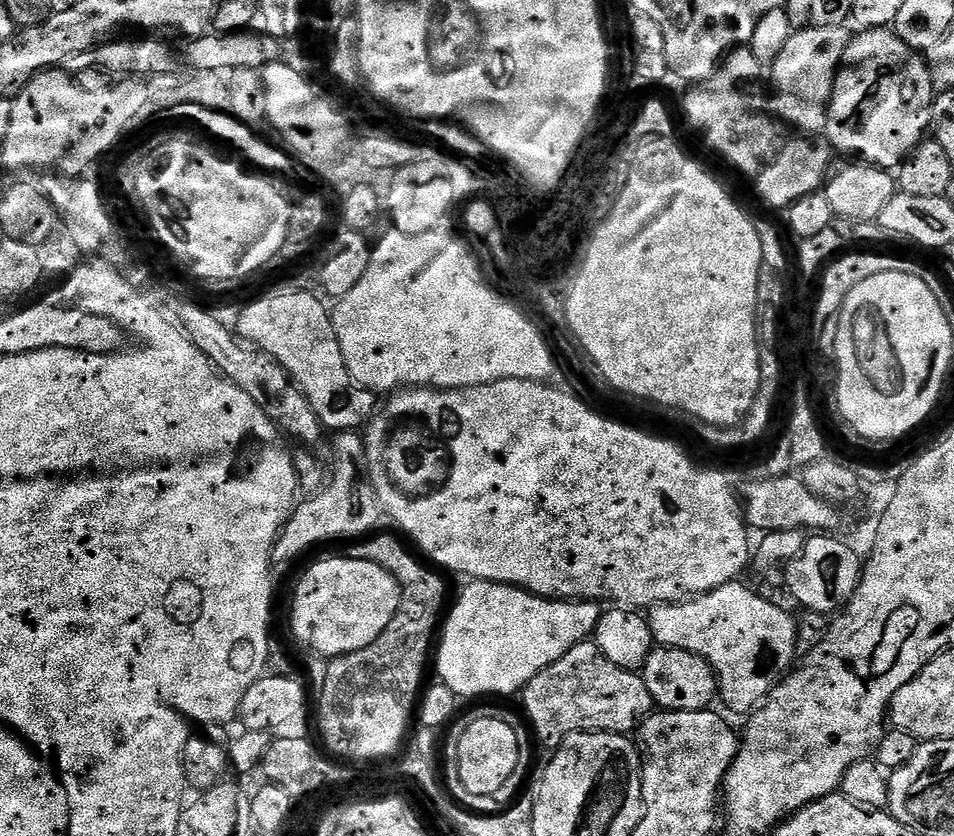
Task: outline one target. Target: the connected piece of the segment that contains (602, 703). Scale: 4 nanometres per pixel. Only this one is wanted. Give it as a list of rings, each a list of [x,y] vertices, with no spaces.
[[[595,642],[574,646],[574,650],[562,654],[558,662],[546,666],[546,670],[525,686],[522,699],[537,738],[548,750],[559,748],[560,743],[575,732],[635,733],[654,711],[643,675],[614,666]]]

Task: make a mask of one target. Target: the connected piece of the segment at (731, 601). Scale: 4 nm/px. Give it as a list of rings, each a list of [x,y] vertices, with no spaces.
[[[744,582],[718,586],[701,596],[680,600],[677,604],[656,604],[646,616],[652,639],[661,648],[677,648],[690,654],[698,654],[716,672],[718,696],[732,712],[751,714],[763,705],[781,680],[791,673],[797,663],[797,621],[784,608],[772,600],[759,596]]]

